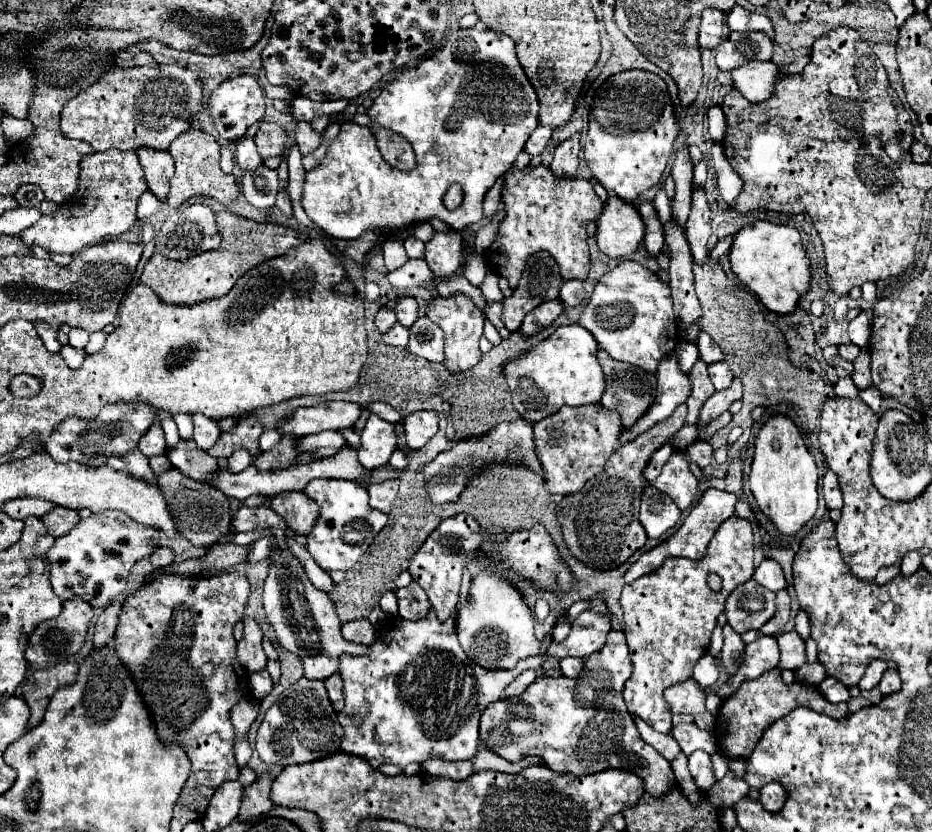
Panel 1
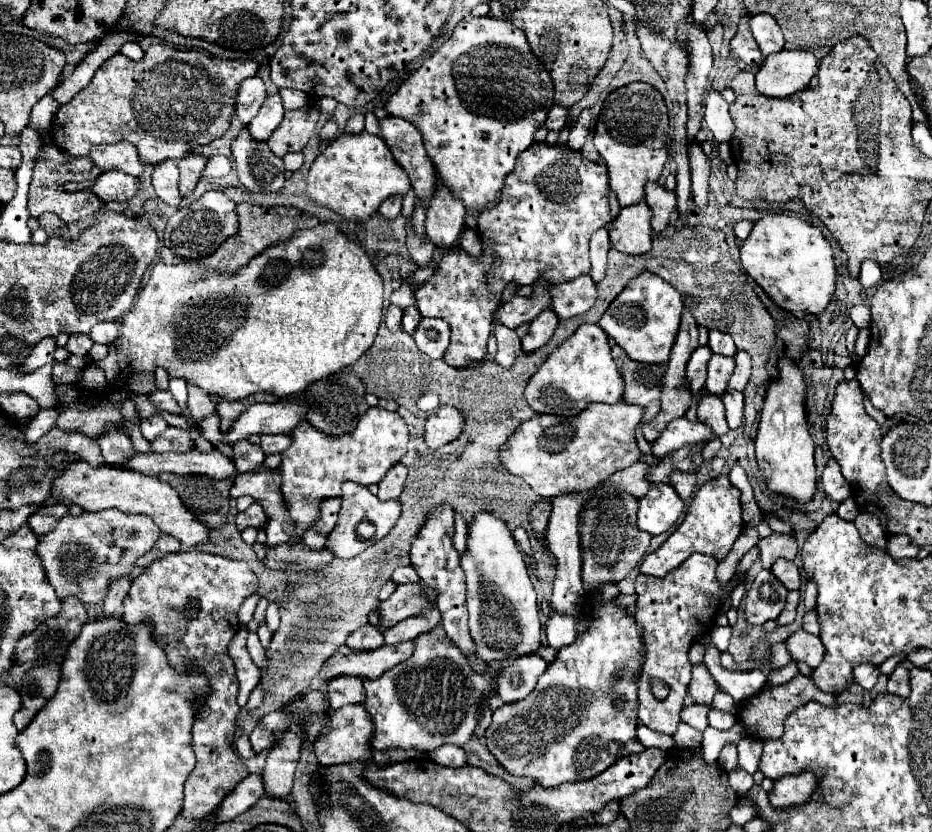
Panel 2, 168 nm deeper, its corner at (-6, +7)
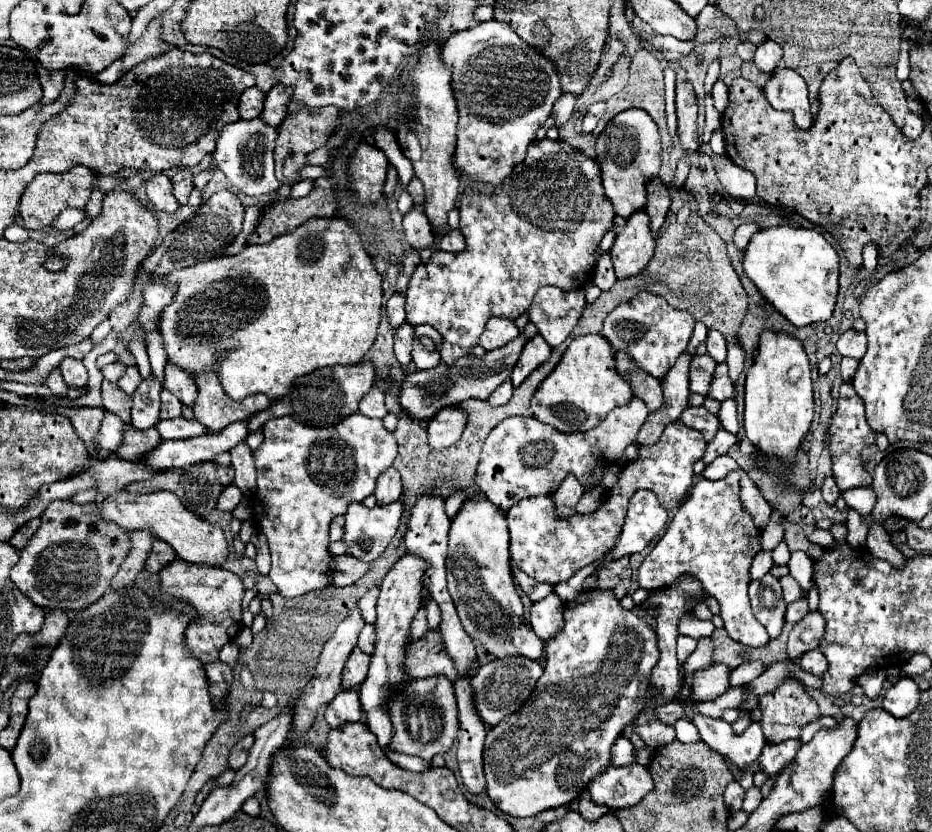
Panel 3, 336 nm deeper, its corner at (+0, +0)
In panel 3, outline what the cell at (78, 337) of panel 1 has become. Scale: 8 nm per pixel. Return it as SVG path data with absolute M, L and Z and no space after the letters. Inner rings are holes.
M65 357L59 365L63 377L65 377L65 383L69 387L83 387L87 383L87 369L83 365L81 359L75 359L75 357Z

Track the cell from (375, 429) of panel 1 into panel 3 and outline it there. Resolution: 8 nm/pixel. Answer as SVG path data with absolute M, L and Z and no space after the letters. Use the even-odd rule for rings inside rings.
M353 413L341 423L323 429L301 425L291 417L277 417L263 425L263 435L263 445L253 451L257 469L255 499L261 505L255 507L253 501L253 511L269 541L271 581L277 585L283 597L297 597L329 585L329 523L335 515L345 515L349 503L363 501L375 491L377 477L389 469L397 457L397 441L395 435L383 427L381 419L371 419L361 413Z

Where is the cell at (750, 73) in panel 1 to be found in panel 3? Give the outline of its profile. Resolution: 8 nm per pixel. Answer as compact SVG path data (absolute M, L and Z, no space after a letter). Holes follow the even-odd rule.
M777 67L775 73L769 75L763 93L773 109L793 111L799 127L807 129L813 123L813 115L809 111L807 83L795 69Z

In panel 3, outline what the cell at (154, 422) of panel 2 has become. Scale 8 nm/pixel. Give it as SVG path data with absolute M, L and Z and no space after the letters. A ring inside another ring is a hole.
M149 377L143 379L137 391L131 395L133 397L133 409L131 409L131 425L137 431L145 431L149 427L155 427L159 421L159 393L161 385Z

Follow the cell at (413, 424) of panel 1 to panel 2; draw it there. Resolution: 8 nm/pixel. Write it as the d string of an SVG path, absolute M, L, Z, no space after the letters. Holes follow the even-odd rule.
M441 406L435 414L427 418L425 426L425 444L431 450L441 448L443 444L453 442L465 426L463 414L453 406Z

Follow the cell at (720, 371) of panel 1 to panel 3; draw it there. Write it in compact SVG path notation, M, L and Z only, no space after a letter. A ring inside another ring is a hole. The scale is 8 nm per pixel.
M721 363L715 369L711 389L709 389L709 397L715 401L725 401L725 399L731 399L733 395L735 395L735 385L727 375L727 365Z

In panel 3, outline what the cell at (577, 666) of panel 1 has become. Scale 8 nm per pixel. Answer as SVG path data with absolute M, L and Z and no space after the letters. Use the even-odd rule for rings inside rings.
M551 593L545 599L533 603L529 623L537 637L547 643L563 629L563 601L555 593Z

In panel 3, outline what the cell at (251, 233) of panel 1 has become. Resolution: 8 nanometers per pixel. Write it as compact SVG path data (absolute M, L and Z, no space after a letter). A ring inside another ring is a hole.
M319 177L315 181L313 191L307 197L303 197L303 199L283 199L283 201L269 203L265 207L265 211L263 211L263 215L261 215L255 231L247 237L247 245L269 243L271 239L279 237L279 235L295 231L301 223L307 223L307 221L317 219L317 217L331 217L331 215L335 215L335 197L331 193L331 187L333 187L333 183L327 177Z

